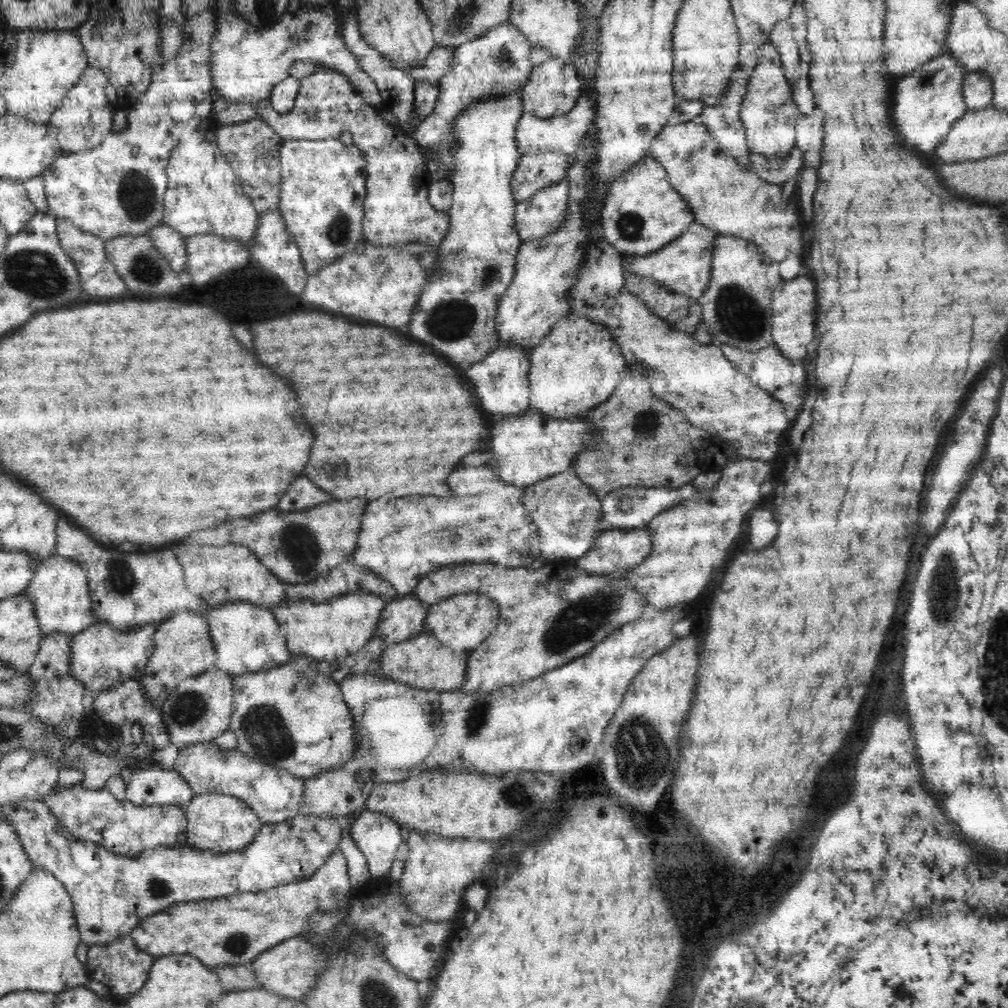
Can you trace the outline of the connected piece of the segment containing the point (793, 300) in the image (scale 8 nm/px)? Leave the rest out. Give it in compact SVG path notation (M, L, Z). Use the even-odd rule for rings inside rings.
M806 276L783 280L774 290L771 300L773 325L771 333L775 345L790 362L800 362L806 358L806 348L814 338L814 318L816 318L816 292L814 282Z

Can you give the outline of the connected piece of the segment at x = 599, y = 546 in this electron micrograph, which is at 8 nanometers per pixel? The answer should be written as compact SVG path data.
M647 525L635 529L610 529L598 533L594 546L571 564L590 574L619 575L638 566L652 550Z

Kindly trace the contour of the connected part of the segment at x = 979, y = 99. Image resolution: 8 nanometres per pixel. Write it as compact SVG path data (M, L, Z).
M982 72L966 74L962 82L962 94L970 111L986 108L993 99L993 84L990 75Z

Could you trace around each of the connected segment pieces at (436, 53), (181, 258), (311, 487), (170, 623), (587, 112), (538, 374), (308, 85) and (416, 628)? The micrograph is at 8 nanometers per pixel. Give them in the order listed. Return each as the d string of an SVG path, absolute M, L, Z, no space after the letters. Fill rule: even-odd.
M434 47L429 56L420 67L404 67L407 72L417 81L440 82L441 78L450 71L452 66L454 47Z
M161 224L148 232L152 243L162 254L163 258L169 262L172 270L181 277L189 276L186 272L186 238L182 237L172 227Z
M300 476L298 480L292 482L290 490L280 500L280 510L282 512L294 512L306 510L318 506L318 504L328 503L334 500L326 491L318 488L314 482L310 482L306 476Z
M182 612L174 618L166 617L162 622L164 624L154 634L154 654L150 656L141 677L142 690L145 690L145 696L152 703L163 703L181 680L211 671L217 662L216 649L208 630L208 620L204 616Z
M584 90L578 97L574 108L565 115L558 115L552 118L538 118L530 113L523 112L518 126L516 126L516 143L518 152L522 155L548 152L562 154L574 154L586 137L586 132L590 129L590 124L595 120L594 95L592 91L586 93Z
M570 312L558 319L529 358L530 407L555 419L580 418L592 406L607 401L627 365L610 329Z
M322 71L301 78L301 87L292 110L286 114L278 114L277 122L272 122L268 116L268 109L266 109L264 120L283 142L326 140L326 138L340 138L344 132L352 134L352 142L361 150L367 166L363 234L368 243L372 243L378 249L384 247L395 251L402 248L403 244L414 242L439 248L442 240L446 239L450 228L449 211L438 212L430 204L428 187L431 180L428 174L428 162L422 157L422 149L418 141L400 126L386 123L380 117L378 109L364 101L362 95L342 73Z
M414 591L386 602L381 620L376 626L382 641L398 644L424 632L427 606L414 595Z

